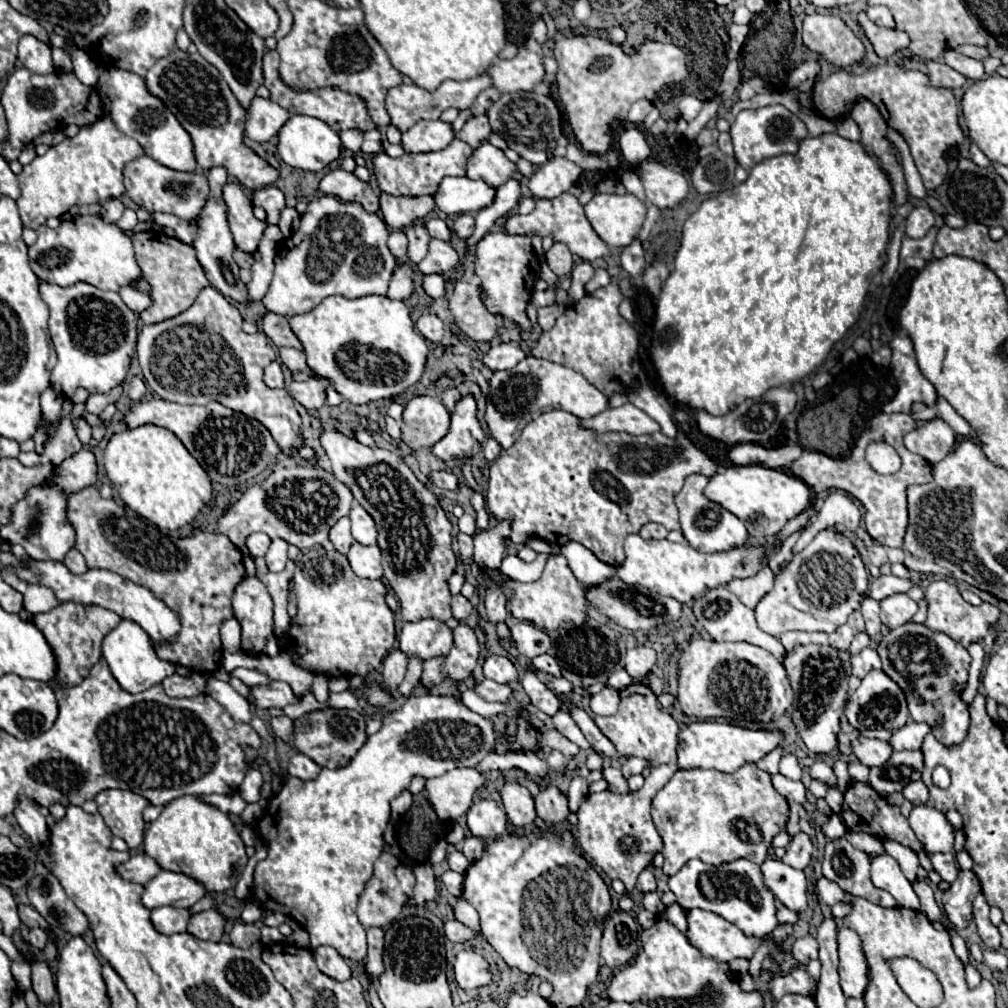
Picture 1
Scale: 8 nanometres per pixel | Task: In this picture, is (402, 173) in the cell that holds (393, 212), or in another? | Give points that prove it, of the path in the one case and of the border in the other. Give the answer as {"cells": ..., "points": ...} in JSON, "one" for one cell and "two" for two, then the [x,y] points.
{"cells":"two","points":[[382,192],[387,192],[392,196],[433,196]]}

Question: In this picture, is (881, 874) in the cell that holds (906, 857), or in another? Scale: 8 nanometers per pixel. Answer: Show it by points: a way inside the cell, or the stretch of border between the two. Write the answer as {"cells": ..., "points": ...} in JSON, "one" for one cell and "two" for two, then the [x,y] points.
{"cells":"two","points":[[885,853],[888,853],[898,862],[904,876],[911,881]]}

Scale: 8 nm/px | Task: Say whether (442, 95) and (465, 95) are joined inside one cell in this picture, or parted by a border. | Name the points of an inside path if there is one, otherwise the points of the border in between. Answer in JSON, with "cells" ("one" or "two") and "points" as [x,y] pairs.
{"cells":"one","points":[[454,97]]}

